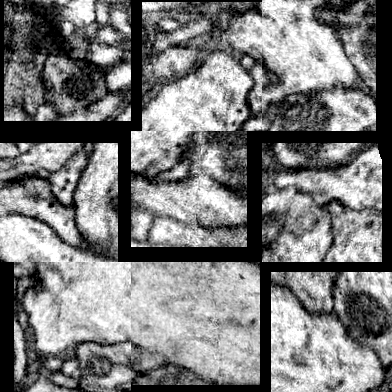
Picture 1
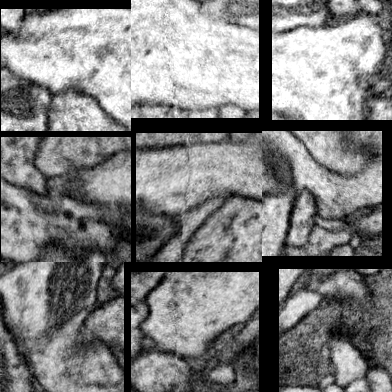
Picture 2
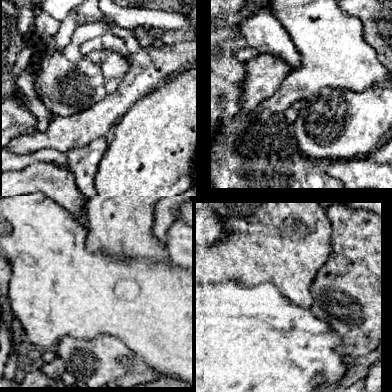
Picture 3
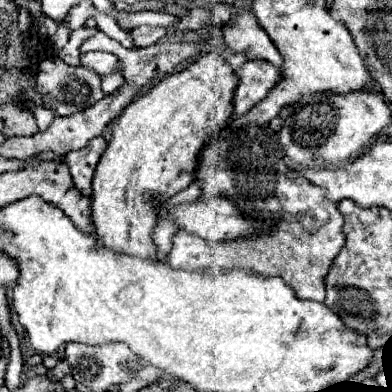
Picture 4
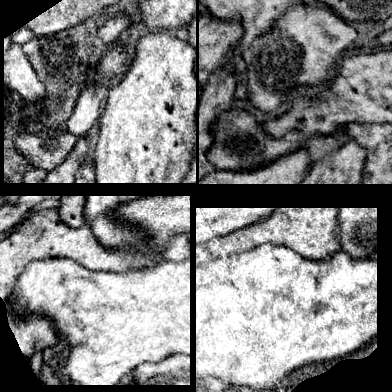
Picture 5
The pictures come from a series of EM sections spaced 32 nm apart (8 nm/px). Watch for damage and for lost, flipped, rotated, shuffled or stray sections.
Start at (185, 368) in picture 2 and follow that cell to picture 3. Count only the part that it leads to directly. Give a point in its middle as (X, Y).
(263, 32)

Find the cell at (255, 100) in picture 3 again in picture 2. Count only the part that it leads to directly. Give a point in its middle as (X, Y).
(114, 322)

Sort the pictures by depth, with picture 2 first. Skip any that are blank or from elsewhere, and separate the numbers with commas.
2, 5, 1, 4, 3

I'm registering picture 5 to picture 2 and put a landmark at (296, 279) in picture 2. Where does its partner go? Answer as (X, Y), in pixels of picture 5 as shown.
(99, 139)

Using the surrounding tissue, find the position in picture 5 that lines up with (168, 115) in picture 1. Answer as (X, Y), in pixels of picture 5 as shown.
(127, 124)

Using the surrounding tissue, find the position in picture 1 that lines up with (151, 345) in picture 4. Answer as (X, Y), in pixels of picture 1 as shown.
(148, 335)

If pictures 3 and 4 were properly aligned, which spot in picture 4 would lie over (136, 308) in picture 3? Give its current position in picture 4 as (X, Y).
(140, 313)

